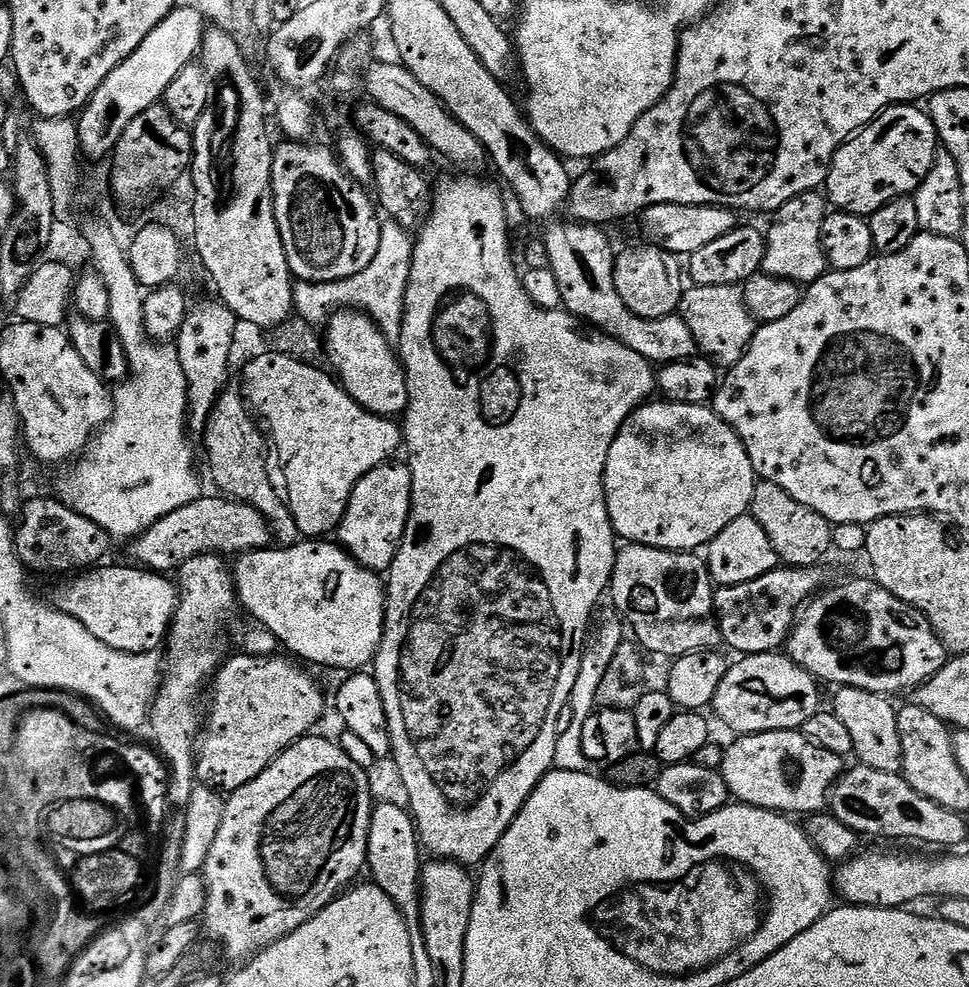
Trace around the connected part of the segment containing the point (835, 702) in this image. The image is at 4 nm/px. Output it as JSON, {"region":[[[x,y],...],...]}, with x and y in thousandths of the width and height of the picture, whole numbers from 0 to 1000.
{"region":[[[867,695],[862,701],[863,706],[860,707],[857,717],[865,727],[869,727],[869,732],[873,732],[873,740],[877,740],[882,769],[888,769],[884,771],[894,778],[929,782],[933,776],[933,761],[931,748],[927,744],[926,714],[921,714],[915,704],[895,701],[889,697]]]}

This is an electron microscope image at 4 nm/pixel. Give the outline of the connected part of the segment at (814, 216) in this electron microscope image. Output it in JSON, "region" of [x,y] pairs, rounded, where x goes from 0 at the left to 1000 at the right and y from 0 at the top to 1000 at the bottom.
{"region":[[[845,194],[824,197],[808,207],[796,220],[797,228],[791,231],[787,275],[794,280],[802,280],[804,284],[817,284],[827,290],[840,287],[856,275],[854,263],[846,248],[851,218],[852,203]]]}

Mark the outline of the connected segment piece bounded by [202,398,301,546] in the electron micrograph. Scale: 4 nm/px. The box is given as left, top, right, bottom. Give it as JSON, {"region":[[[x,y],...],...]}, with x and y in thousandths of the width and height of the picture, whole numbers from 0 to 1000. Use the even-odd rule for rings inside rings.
{"region":[[[251,404],[224,405],[219,421],[215,425],[215,431],[208,435],[208,442],[211,454],[215,457],[215,474],[219,477],[219,486],[228,494],[224,495],[232,504],[246,507],[249,511],[257,511],[262,517],[269,519],[277,527],[282,544],[288,552],[300,553],[307,550],[311,544],[310,538],[294,504],[290,499],[288,503],[281,491],[281,482],[277,479],[279,458],[275,453],[275,442],[255,408]]]}

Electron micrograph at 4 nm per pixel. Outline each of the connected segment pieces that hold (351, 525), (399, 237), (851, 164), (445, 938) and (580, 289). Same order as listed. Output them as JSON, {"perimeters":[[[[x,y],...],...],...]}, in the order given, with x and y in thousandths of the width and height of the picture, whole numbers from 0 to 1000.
{"perimeters":[[[[397,468],[367,489],[349,536],[350,550],[374,575],[396,582],[404,576],[421,521],[425,518],[425,478],[416,469]]],[[[397,222],[395,226],[390,231],[392,241],[390,257],[386,257],[386,265],[382,265],[382,270],[378,270],[378,274],[356,284],[332,286],[331,288],[310,286],[302,291],[301,310],[304,319],[311,325],[321,330],[328,330],[330,327],[333,329],[344,316],[366,314],[392,329],[392,336],[400,345],[412,345],[427,243],[422,232],[413,227],[408,227],[401,222]]],[[[944,104],[923,105],[901,120],[882,138],[877,139],[861,156],[859,166],[854,169],[853,202],[860,212],[893,221],[901,219],[907,211],[914,209],[914,205],[928,199],[941,199],[962,171],[967,157],[966,129],[957,112]]],[[[450,869],[447,875],[436,879],[436,907],[433,910],[434,939],[440,950],[444,971],[451,983],[478,982],[481,946],[485,942],[487,916],[491,913],[491,896],[480,876],[469,871]]],[[[615,229],[590,230],[594,231],[570,231],[559,245],[560,253],[567,258],[567,272],[579,296],[579,309],[589,319],[631,340],[633,345],[640,348],[641,344],[649,358],[662,361],[674,370],[684,371],[711,364],[719,356],[719,351],[709,328],[698,318],[684,324],[662,324],[655,320],[636,297],[632,273],[634,254],[619,236],[622,234]]]]}

